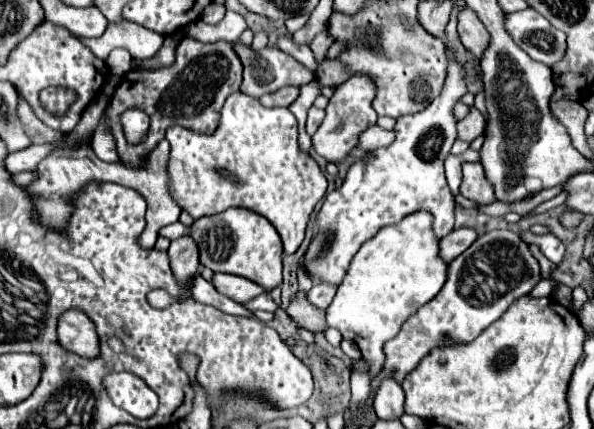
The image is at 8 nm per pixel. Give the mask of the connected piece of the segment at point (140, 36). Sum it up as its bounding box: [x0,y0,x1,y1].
[83,23,165,59]

